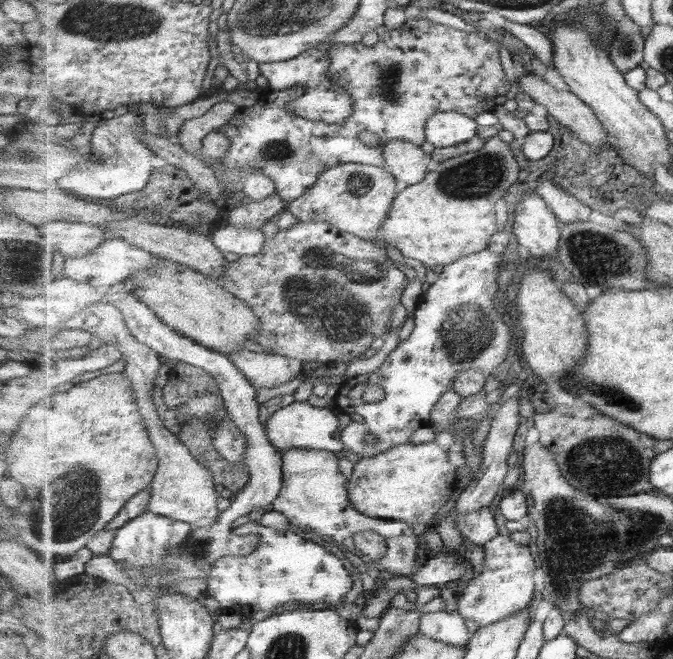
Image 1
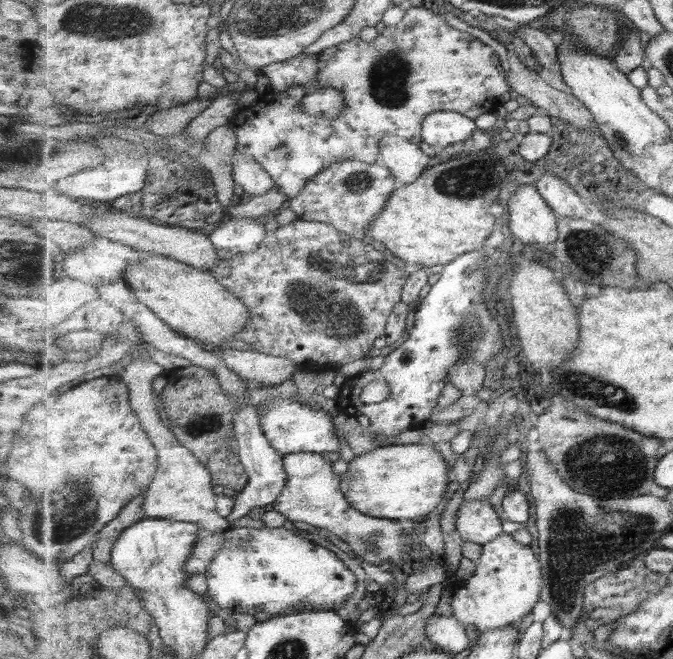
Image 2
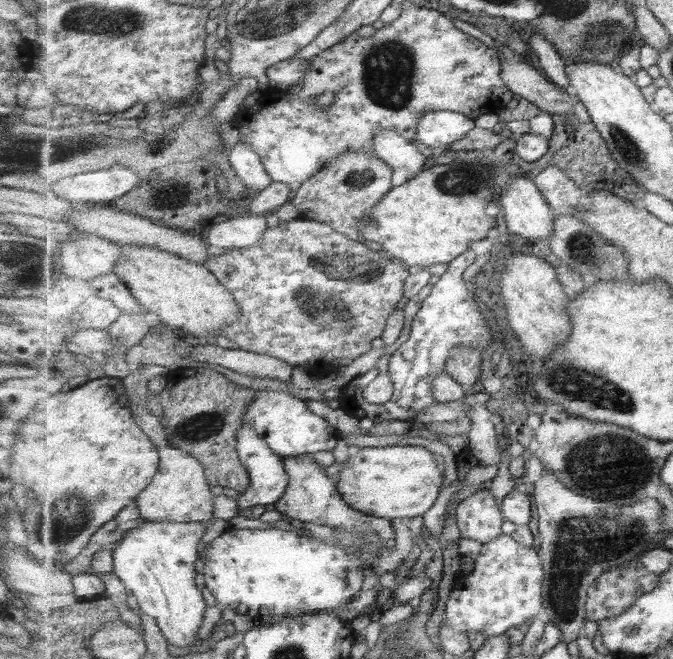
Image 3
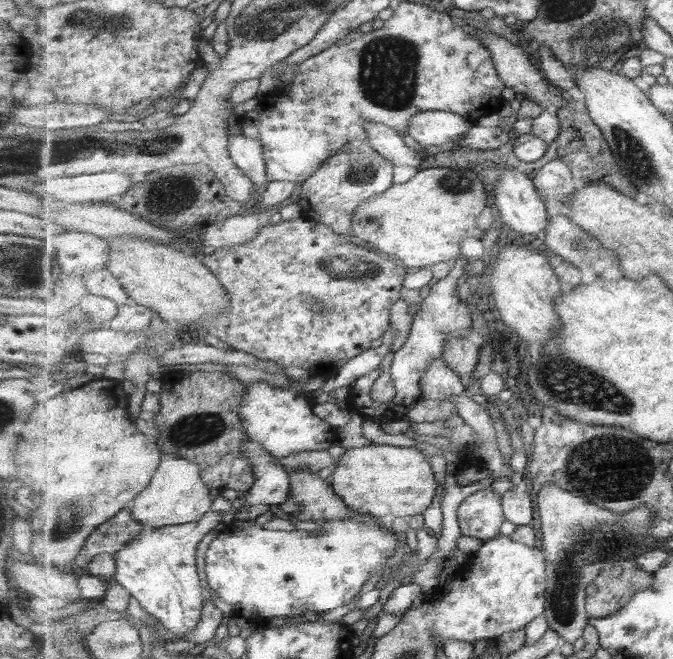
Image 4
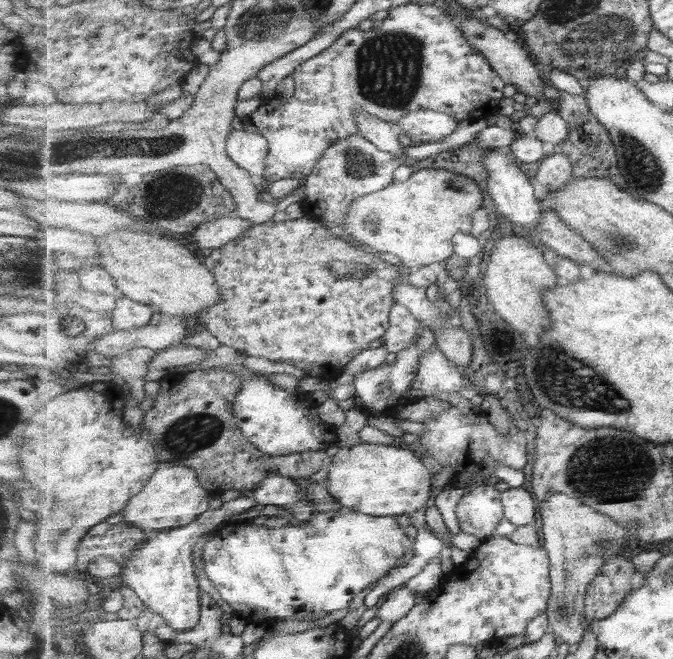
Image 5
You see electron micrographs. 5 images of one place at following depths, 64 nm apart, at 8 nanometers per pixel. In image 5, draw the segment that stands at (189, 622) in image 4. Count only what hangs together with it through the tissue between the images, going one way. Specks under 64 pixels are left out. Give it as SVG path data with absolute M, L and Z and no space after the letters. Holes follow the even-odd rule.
M237 497L223 503L219 509L209 509L191 525L183 526L169 531L155 532L151 540L147 540L139 550L135 550L125 564L121 564L121 584L132 594L139 596L146 608L161 615L167 624L179 632L199 627L202 618L202 590L199 588L199 580L195 576L193 565L193 548L195 544L207 534L215 531L224 521L231 516L243 514L257 506L257 499L253 497Z

